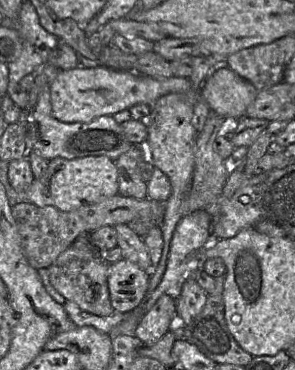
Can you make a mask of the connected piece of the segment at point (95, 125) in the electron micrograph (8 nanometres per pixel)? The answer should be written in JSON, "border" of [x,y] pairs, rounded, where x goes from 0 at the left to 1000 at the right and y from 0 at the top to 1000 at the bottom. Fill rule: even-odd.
{"border":[[[166,230],[142,241],[119,286],[102,300],[85,384],[88,414],[105,408],[98,414],[122,414],[163,432],[363,422],[386,438],[451,392],[427,376],[410,338],[386,324],[383,314],[339,314],[298,332],[220,332],[190,322],[176,308]]]}

